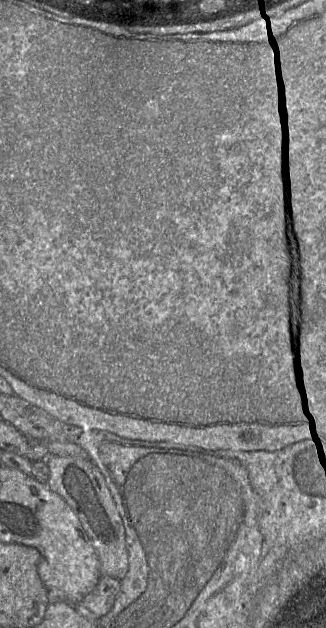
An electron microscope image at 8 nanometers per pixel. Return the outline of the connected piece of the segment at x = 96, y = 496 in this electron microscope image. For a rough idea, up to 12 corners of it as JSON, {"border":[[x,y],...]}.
{"border":[[48,455],[46,485],[78,517],[101,576],[128,571],[125,531],[90,459]]}

